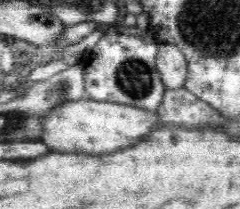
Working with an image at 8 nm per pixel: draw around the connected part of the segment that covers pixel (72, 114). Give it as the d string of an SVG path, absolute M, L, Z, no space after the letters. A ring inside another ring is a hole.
M85 97L61 101L42 117L39 140L59 152L115 152L115 148L127 148L131 140L139 140L143 132L151 132L155 124L162 124L157 111Z

